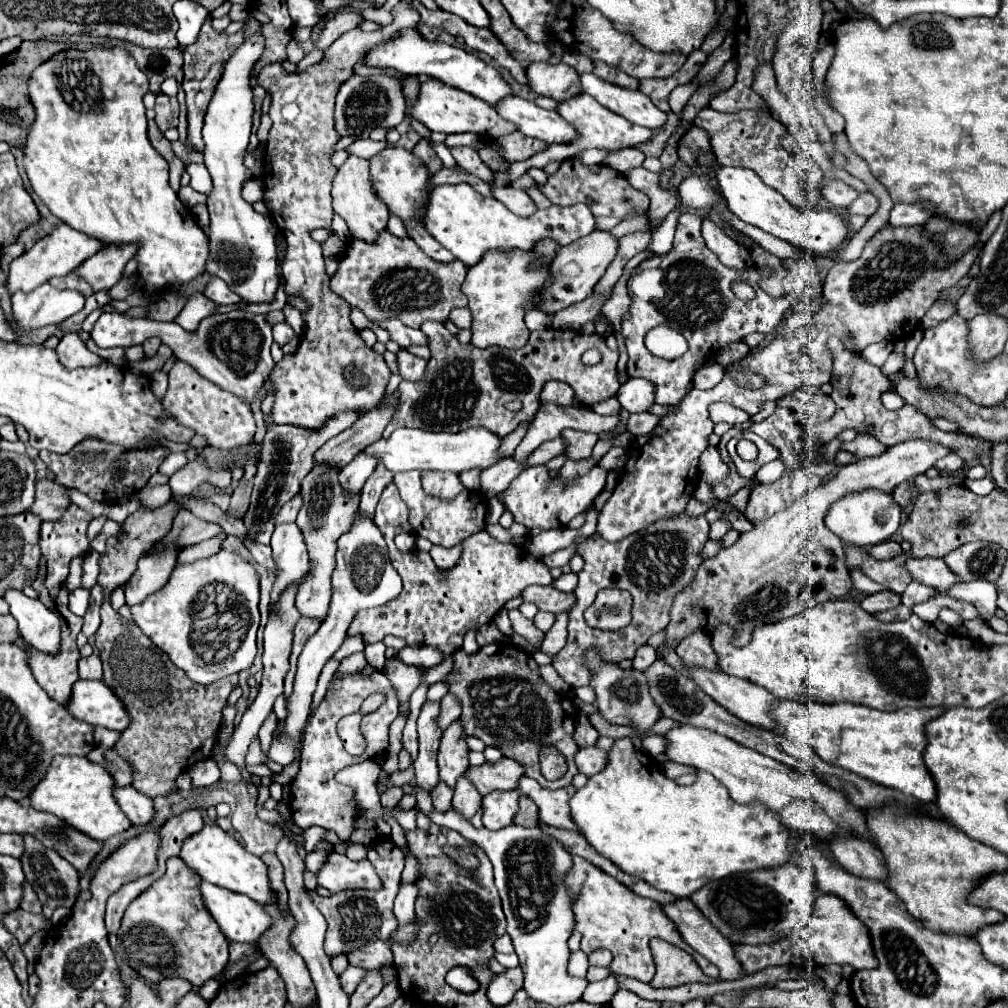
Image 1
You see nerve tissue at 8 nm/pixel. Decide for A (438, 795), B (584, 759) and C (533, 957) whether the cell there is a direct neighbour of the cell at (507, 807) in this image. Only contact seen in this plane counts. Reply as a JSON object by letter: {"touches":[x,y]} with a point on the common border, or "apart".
{"A":"apart","B":"apart","C":{"touches":[497,829]}}

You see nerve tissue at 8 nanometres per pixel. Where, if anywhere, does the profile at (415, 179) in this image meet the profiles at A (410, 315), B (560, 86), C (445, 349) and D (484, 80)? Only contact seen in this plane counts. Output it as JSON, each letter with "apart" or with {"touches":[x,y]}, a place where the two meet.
{"A":{"touches":[426,253]},"B":"apart","C":"apart","D":"apart"}

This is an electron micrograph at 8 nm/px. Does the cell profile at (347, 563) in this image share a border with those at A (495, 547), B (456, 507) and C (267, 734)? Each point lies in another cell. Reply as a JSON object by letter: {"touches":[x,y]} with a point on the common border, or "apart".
{"A":{"touches":[394,569]},"B":"apart","C":{"touches":[270,743]}}

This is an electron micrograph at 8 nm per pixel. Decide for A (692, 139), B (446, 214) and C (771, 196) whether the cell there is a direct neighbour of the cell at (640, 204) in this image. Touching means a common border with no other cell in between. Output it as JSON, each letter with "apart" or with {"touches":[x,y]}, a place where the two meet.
{"A":"apart","B":{"touches":[577,203]},"C":"apart"}

